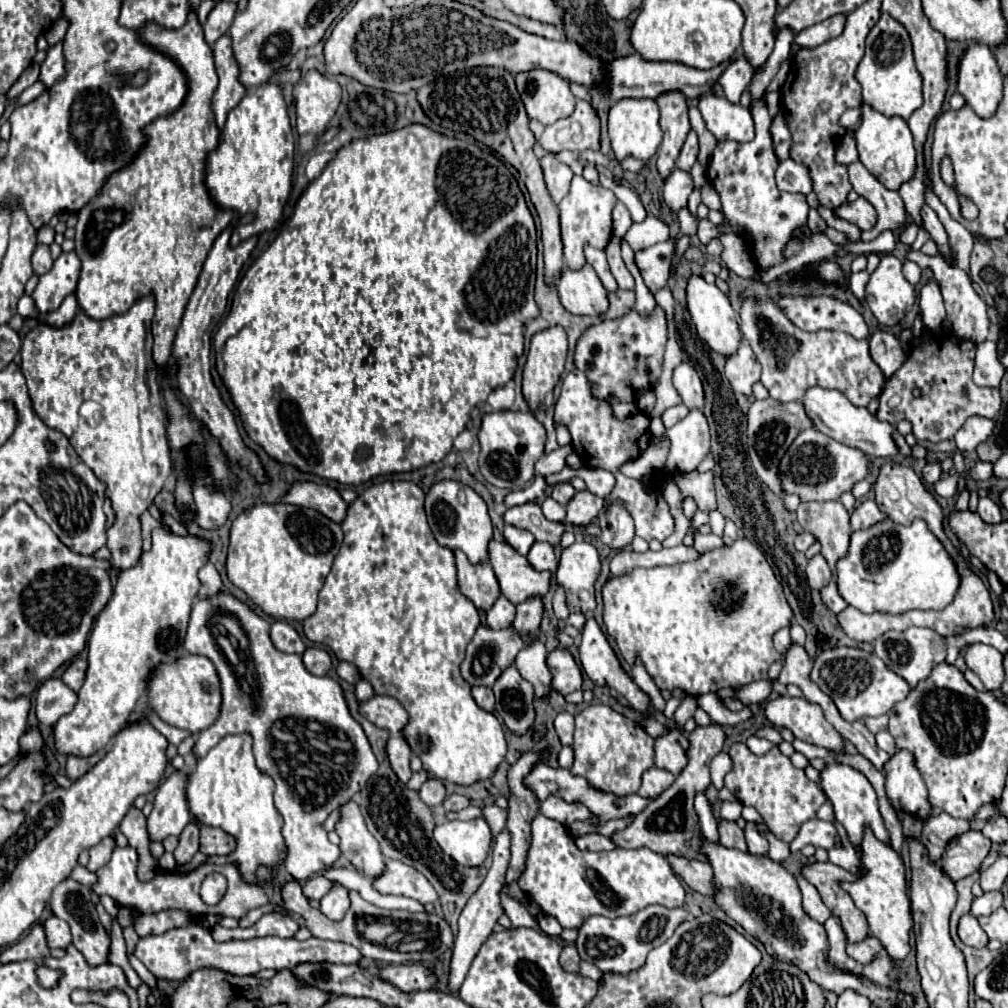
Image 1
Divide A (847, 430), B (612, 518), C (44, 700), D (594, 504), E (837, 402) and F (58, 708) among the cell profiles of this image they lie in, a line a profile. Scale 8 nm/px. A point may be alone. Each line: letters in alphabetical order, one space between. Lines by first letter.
A E
B
C F
D

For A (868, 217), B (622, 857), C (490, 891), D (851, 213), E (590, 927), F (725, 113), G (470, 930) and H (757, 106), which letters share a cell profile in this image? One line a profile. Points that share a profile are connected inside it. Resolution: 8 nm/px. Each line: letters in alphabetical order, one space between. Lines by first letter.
A D
B
C G
E
F
H

